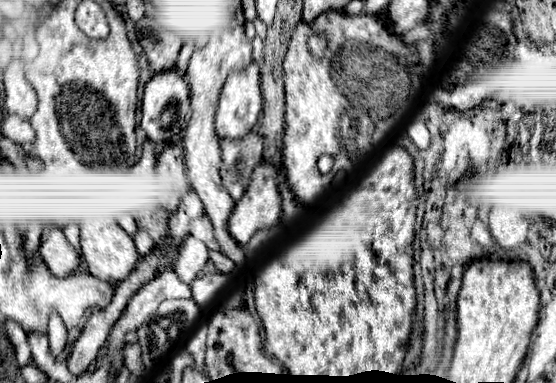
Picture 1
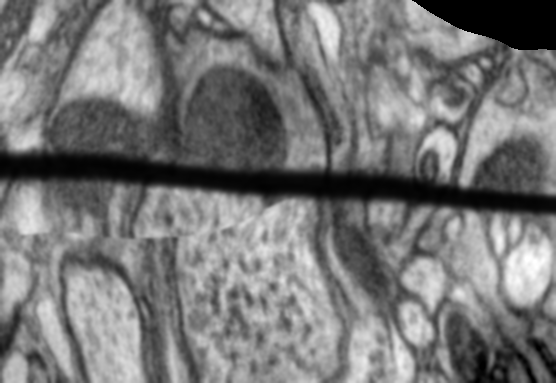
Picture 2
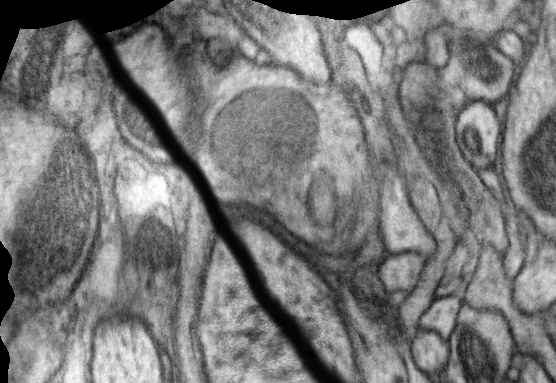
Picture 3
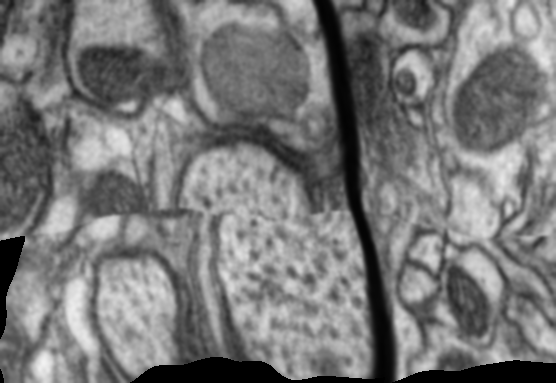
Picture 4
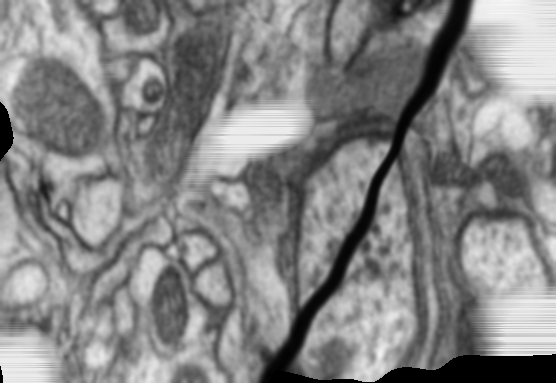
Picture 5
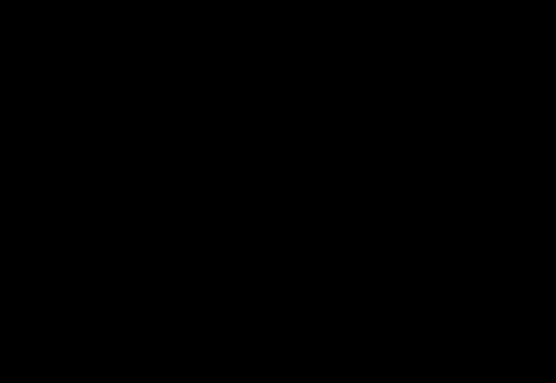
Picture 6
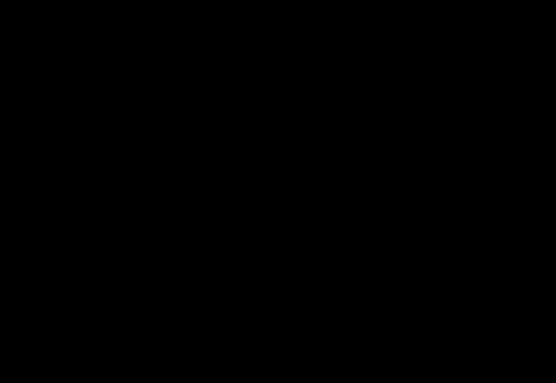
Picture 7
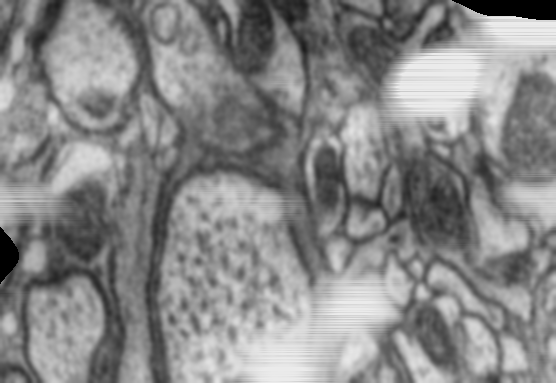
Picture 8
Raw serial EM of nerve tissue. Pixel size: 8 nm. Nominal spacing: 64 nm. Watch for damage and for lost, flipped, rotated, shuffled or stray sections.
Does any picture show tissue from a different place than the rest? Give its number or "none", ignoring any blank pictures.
none

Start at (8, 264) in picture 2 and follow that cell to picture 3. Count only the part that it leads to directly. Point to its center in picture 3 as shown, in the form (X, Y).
(36, 355)

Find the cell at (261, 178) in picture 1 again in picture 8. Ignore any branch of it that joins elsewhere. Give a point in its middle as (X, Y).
(365, 160)

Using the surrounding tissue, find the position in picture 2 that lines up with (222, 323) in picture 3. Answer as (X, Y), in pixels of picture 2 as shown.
(194, 284)

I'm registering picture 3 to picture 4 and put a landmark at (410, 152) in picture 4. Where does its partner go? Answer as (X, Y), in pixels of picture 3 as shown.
(488, 214)

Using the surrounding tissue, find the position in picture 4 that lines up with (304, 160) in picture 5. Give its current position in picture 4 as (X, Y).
(304, 154)

